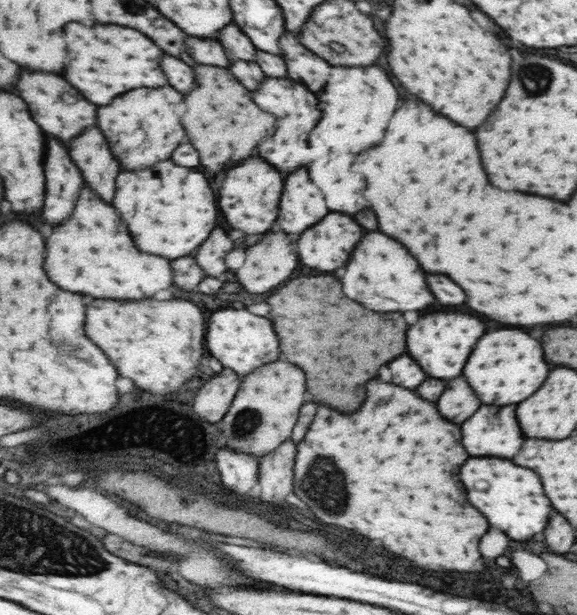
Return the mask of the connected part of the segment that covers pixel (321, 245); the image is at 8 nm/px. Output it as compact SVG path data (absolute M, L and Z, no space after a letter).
M329 212L321 224L315 224L297 240L301 264L317 268L319 272L331 272L345 266L355 244L361 240L363 230L349 216Z

